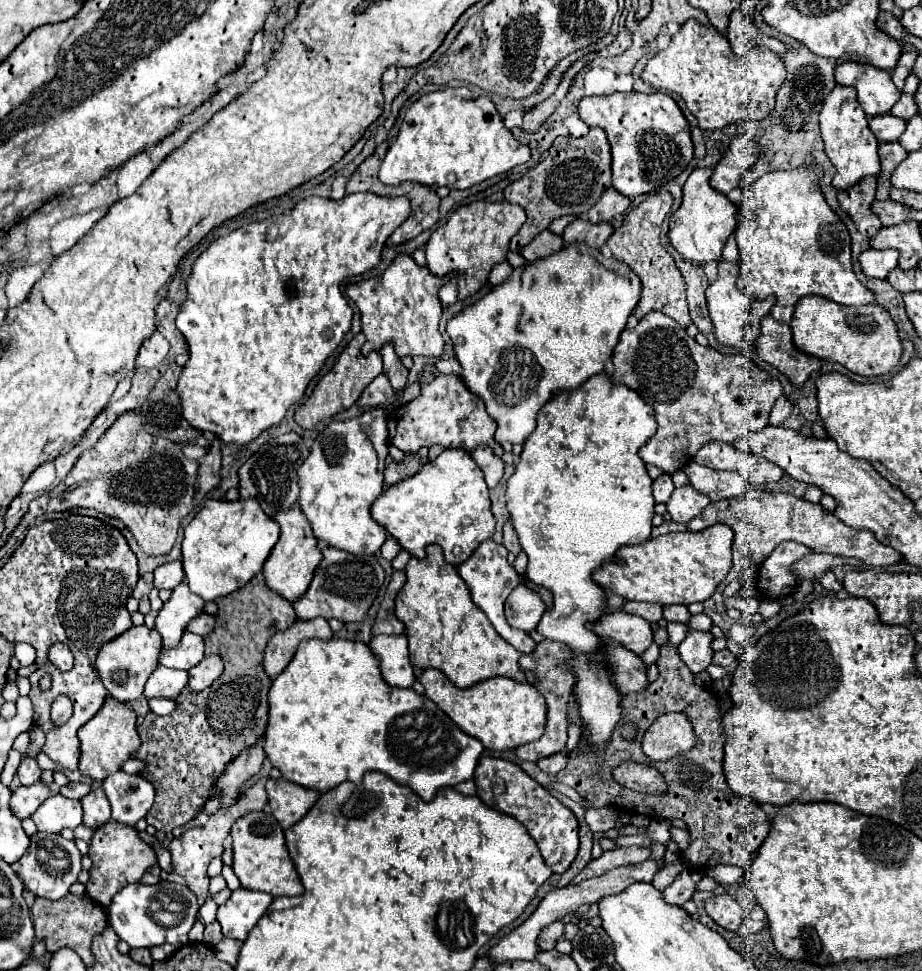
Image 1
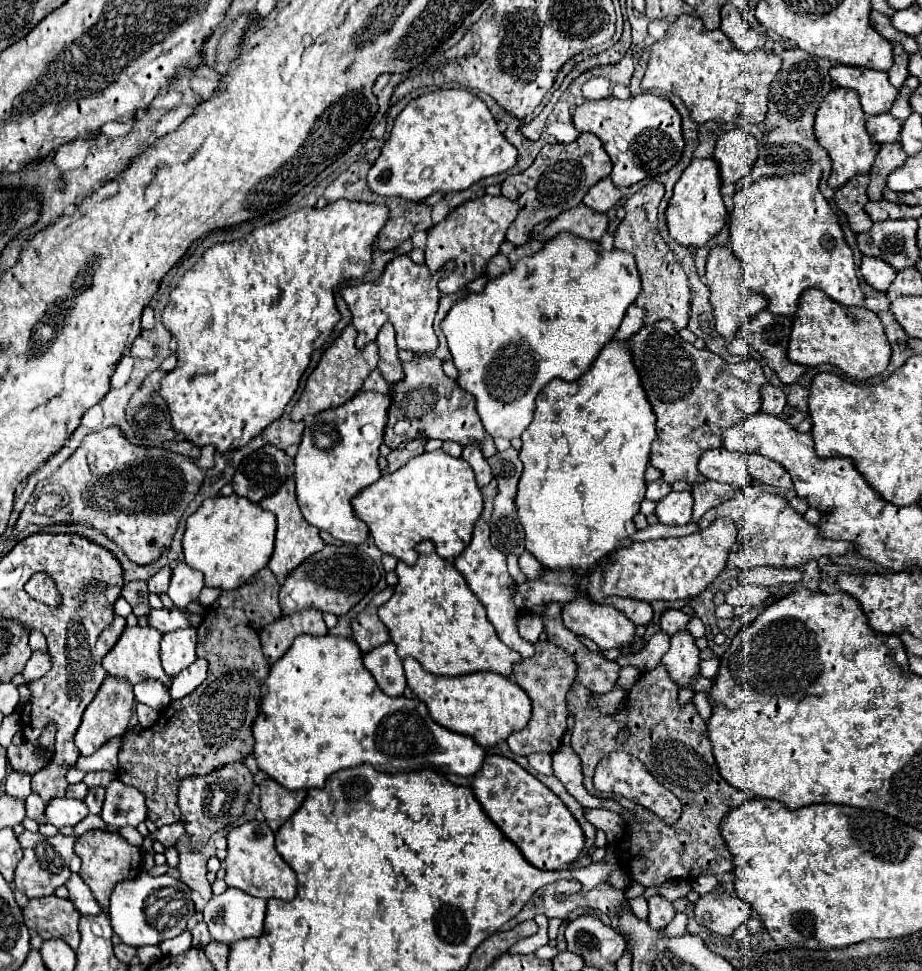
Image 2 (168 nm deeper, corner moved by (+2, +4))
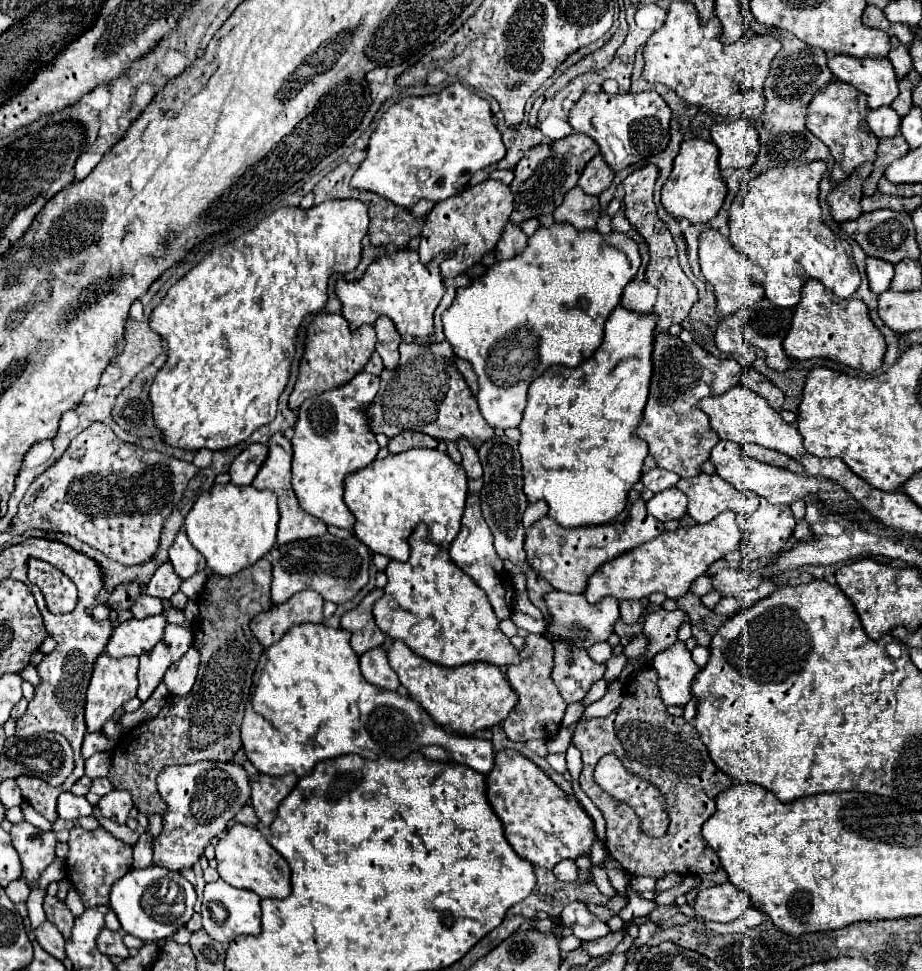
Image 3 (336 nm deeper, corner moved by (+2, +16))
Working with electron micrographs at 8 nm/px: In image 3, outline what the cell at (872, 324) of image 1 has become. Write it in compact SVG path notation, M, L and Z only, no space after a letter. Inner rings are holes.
M811 278L805 282L801 290L801 302L797 304L791 320L791 330L783 340L783 350L787 352L789 358L793 360L809 360L809 358L829 358L835 362L841 362L845 366L851 366L861 372L873 372L881 366L883 356L885 356L885 338L883 334L875 328L875 324L869 318L867 306L861 300L855 298L837 298L833 292L829 292L819 280Z

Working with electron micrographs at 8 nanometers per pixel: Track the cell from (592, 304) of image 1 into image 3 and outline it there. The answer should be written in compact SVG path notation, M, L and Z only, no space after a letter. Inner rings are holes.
M555 222L549 228L537 228L521 254L505 262L495 262L467 288L457 290L451 308L443 314L443 330L455 354L473 364L479 376L477 404L493 428L517 428L521 424L527 406L527 388L547 366L563 364L573 368L593 356L603 340L603 326L613 308L619 306L623 288L635 278L639 264L639 248L629 236L617 232L603 236L597 230L579 232L571 224Z

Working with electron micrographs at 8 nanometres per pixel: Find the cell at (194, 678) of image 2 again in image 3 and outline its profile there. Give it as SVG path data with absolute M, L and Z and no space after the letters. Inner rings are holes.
M191 646L183 658L179 658L175 664L169 666L169 670L165 672L165 684L167 690L175 696L185 696L197 676L197 668L199 668L199 652Z

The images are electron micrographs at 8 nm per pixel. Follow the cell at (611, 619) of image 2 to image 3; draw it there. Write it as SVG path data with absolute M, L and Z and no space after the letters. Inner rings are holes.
M553 590L545 594L545 604L549 610L549 620L545 626L545 638L549 642L565 640L577 644L577 648L589 648L595 642L605 642L613 632L613 624L619 618L619 602L613 598L603 598L597 604L589 604L583 594L567 594Z

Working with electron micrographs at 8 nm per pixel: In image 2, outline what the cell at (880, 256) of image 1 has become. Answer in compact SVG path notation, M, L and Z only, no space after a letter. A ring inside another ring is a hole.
M863 258L861 260L861 276L867 280L867 284L871 284L873 288L885 292L889 288L889 284L895 280L895 268L891 264L885 264L885 260L877 260L877 258Z

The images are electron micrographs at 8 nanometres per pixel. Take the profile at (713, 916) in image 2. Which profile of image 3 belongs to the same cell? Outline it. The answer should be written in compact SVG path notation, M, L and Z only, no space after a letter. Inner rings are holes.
M727 882L721 886L699 890L693 908L697 916L701 916L703 920L727 924L739 918L747 906L749 906L749 896L739 888L735 888L731 882Z

